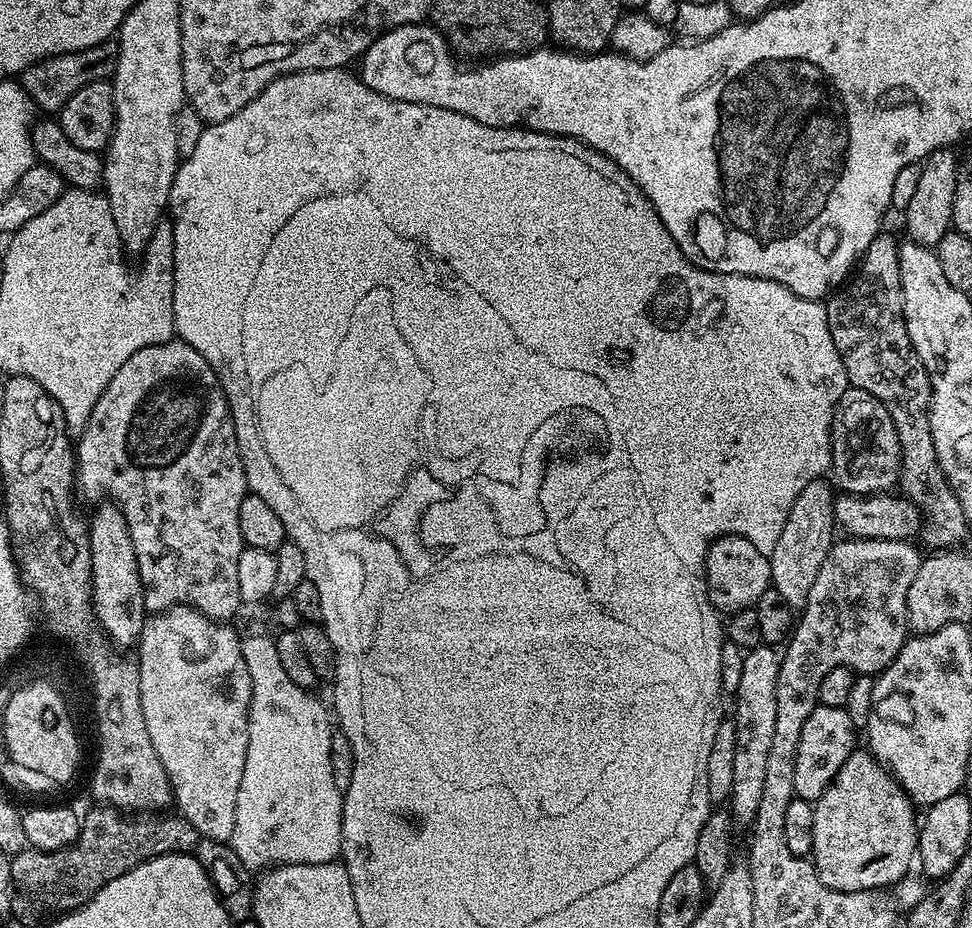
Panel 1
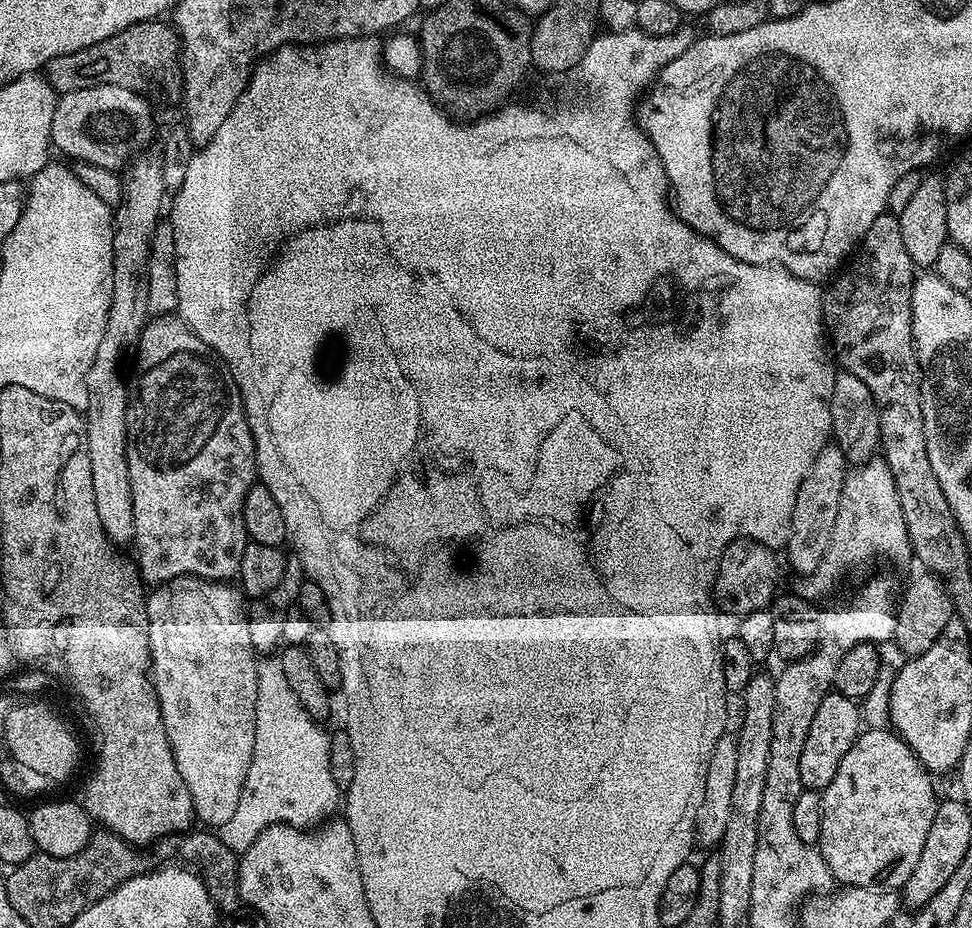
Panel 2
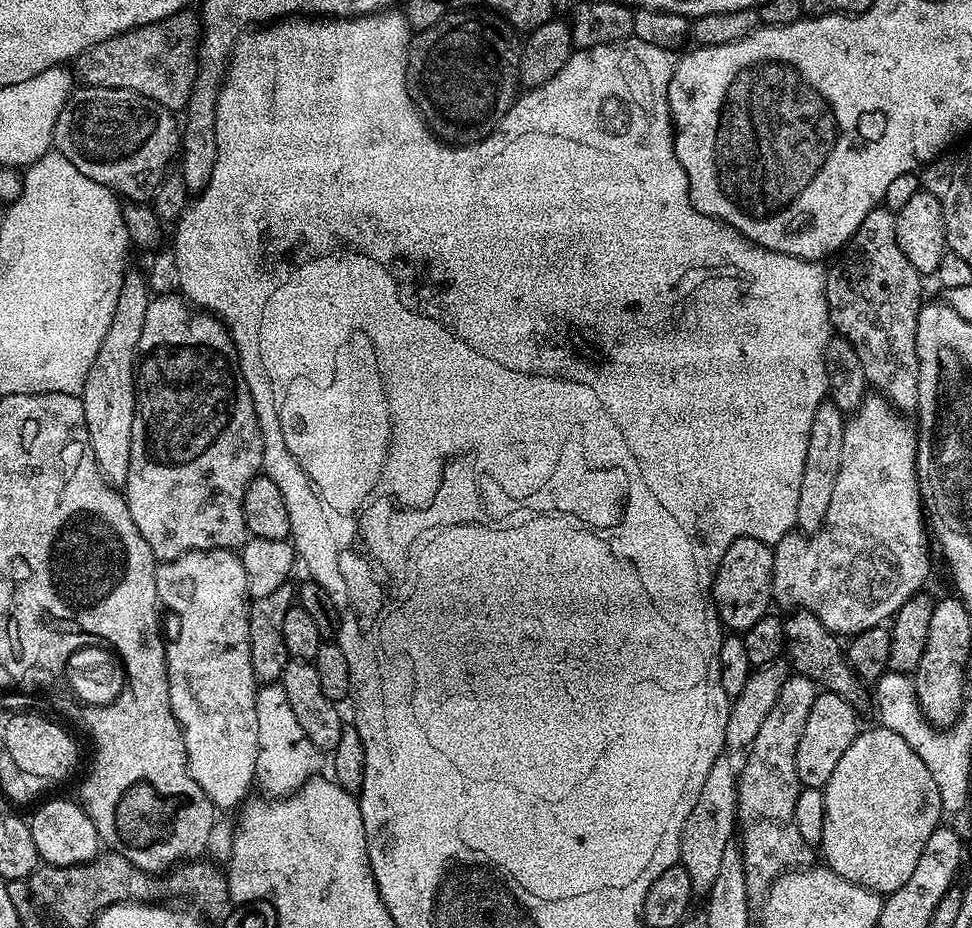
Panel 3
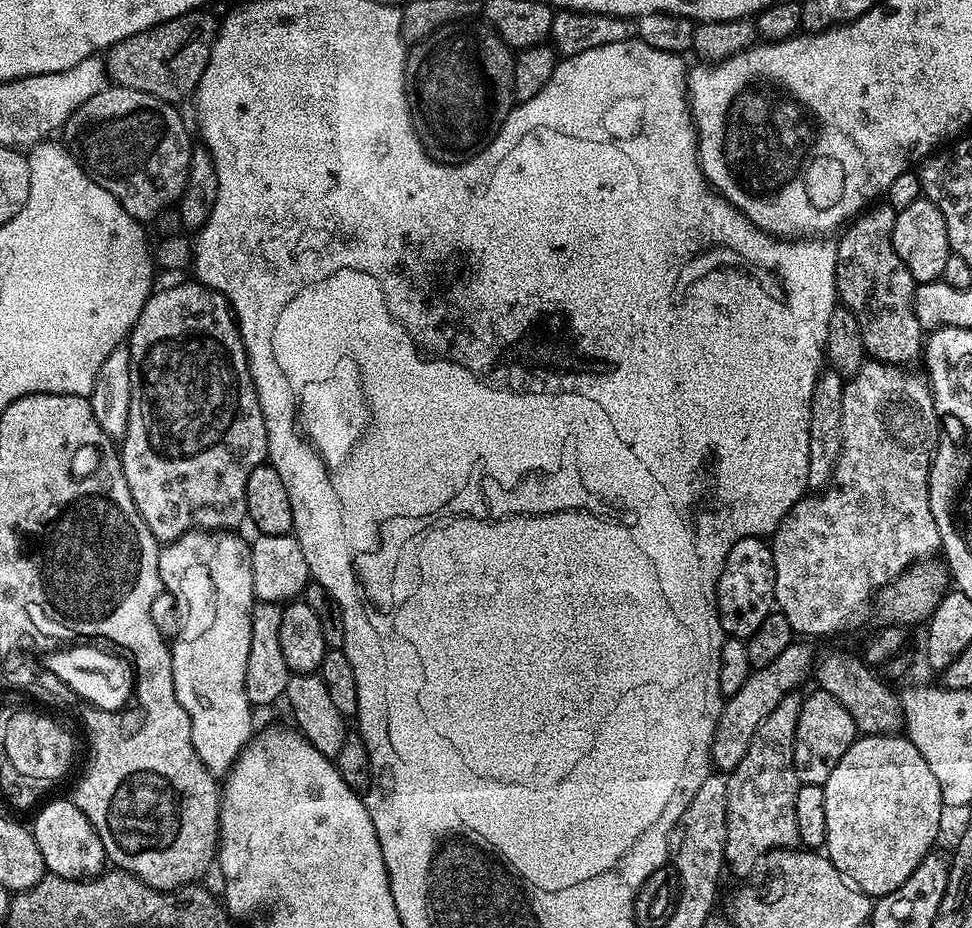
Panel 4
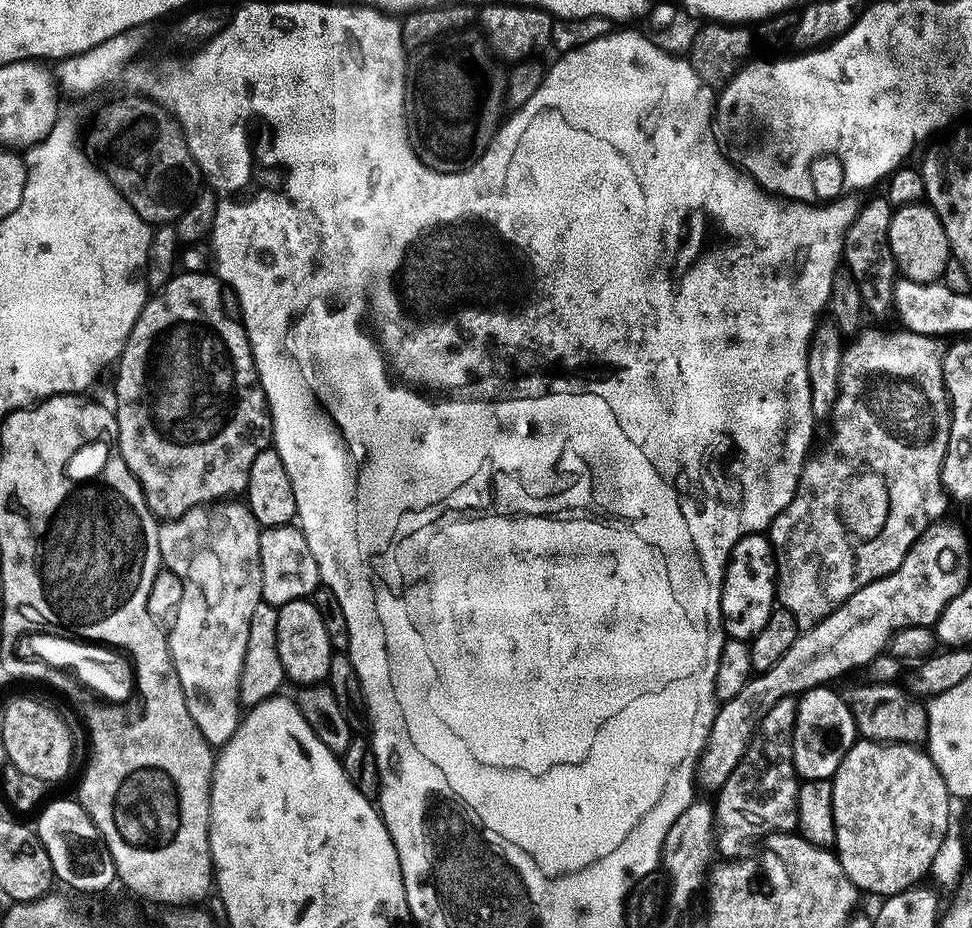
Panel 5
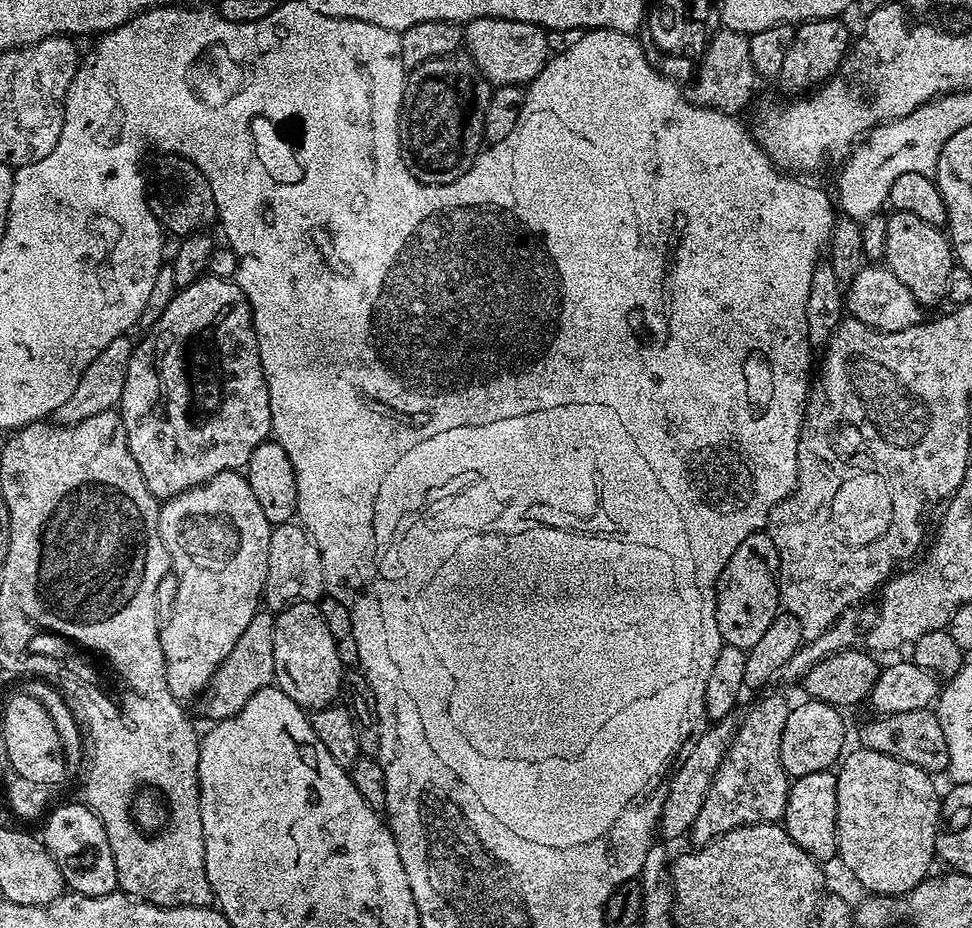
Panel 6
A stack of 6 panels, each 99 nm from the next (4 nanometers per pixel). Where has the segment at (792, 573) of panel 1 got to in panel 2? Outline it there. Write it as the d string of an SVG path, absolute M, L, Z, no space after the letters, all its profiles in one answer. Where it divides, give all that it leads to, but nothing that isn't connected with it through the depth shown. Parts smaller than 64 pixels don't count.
M830 442L822 450L818 450L818 458L814 458L806 478L802 478L802 486L796 488L790 534L782 552L783 555L788 555L789 566L794 571L801 572L801 577L807 578L814 570L818 570L818 562L822 562L830 546L834 518L838 518L838 502L842 502L844 497L844 483L849 471L850 462L844 457L844 451L839 444Z

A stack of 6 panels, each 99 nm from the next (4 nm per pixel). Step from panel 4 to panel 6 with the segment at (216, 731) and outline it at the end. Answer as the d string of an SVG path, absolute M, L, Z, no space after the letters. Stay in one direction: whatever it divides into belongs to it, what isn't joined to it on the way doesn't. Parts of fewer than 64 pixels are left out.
M239 471L220 472L218 475L210 477L204 484L187 488L184 492L180 492L160 504L160 537L168 551L170 568L174 576L176 572L176 593L172 596L172 609L168 612L168 621L165 619L160 629L160 641L162 642L164 665L168 667L168 685L177 698L192 695L195 697L203 692L204 687L212 681L212 676L218 670L218 666L226 658L226 654L230 654L230 650L234 650L234 642L238 642L238 638L242 638L242 630L246 630L252 615L261 607L268 559L270 558L270 534L273 527L274 525L266 518L266 514L262 514L262 506L258 506L258 498L254 498L254 490L250 490L247 475L241 474Z

